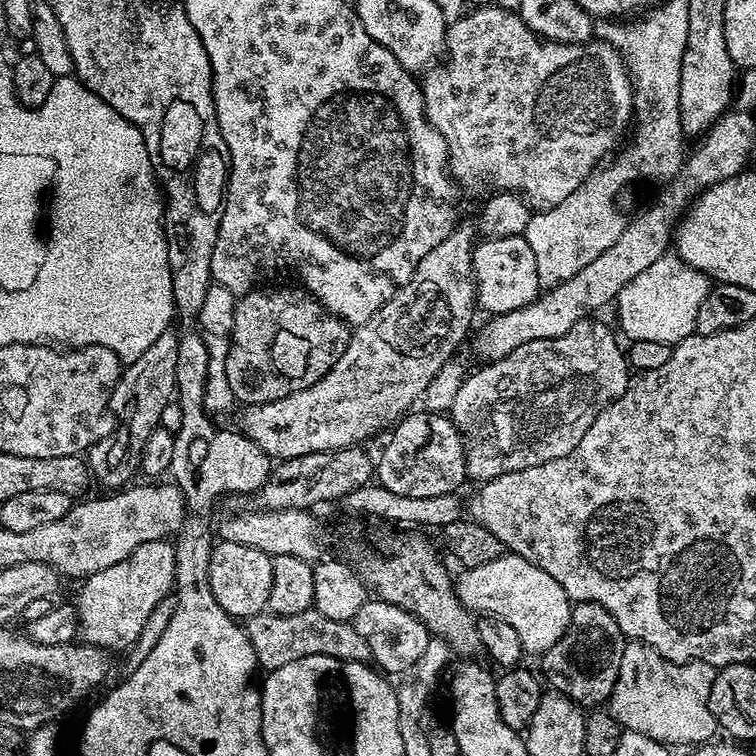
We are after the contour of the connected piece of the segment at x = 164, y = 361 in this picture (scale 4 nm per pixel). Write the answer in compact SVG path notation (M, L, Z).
M175 331L163 332L137 360L131 361L121 371L118 382L108 403L109 413L114 417L114 434L104 437L92 445L86 453L86 462L124 462L124 476L131 481L137 475L142 446L156 428L161 427L164 411L172 396L177 395L176 375L178 374L178 342Z

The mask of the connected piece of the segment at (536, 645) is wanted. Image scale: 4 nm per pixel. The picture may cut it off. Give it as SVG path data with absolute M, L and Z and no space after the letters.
M505 554L493 561L485 562L480 566L465 568L454 580L456 596L464 604L465 608L473 614L483 614L486 616L497 616L502 622L510 622L522 642L525 653L542 654L566 634L566 630L572 621L573 601L569 600L566 590L546 570L542 570L534 562L515 554Z

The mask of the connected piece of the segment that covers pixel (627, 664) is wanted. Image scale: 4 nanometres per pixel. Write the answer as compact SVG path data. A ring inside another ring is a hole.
M635 642L625 643L618 682L612 691L612 717L629 732L646 734L665 746L700 746L717 735L718 725L710 714L710 686L717 669L701 660L675 664L665 660L653 648Z

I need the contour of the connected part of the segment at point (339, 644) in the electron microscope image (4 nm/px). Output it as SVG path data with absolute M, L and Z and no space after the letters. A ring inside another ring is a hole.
M313 607L302 610L302 614L285 616L276 616L265 610L256 616L247 617L246 631L254 646L256 663L265 673L278 670L290 662L298 662L298 658L307 656L325 656L359 664L372 664L370 646L358 635L351 620L326 618L326 614Z

